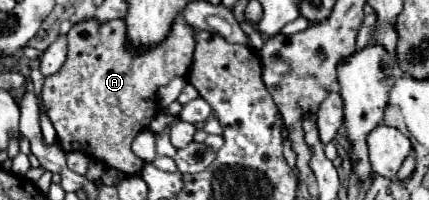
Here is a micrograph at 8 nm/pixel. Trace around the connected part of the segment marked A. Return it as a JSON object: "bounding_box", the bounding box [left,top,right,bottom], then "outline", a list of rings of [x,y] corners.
{"bounding_box":[41,17,197,173],"outline":[[[177,17],[169,37],[161,45],[145,53],[129,53],[125,51],[127,37],[121,19],[103,25],[95,23],[95,19],[75,23],[67,33],[67,59],[55,75],[45,79],[41,93],[61,149],[83,151],[85,155],[101,159],[107,167],[125,173],[141,173],[145,161],[131,151],[131,141],[155,117],[151,111],[157,89],[173,77],[185,77],[189,73],[197,43],[195,33],[191,25]]]}

